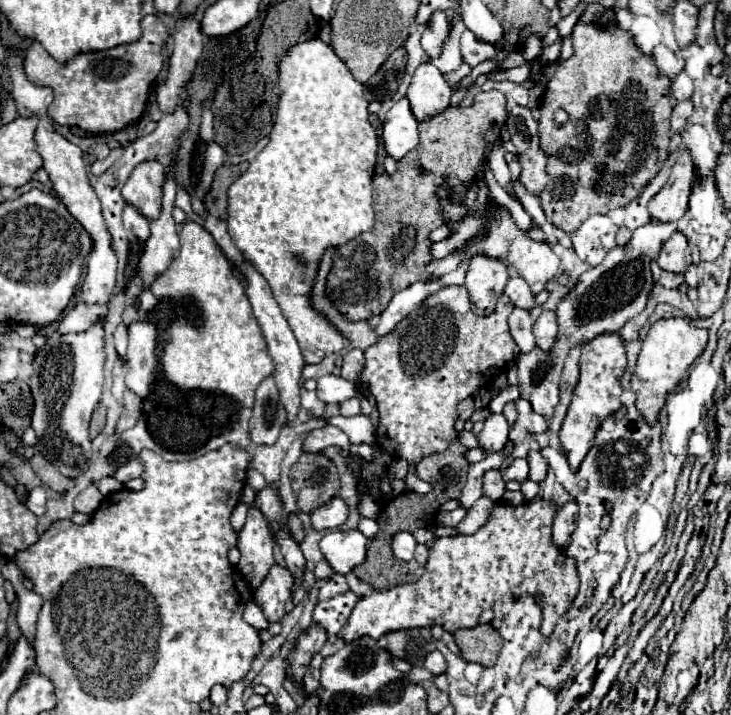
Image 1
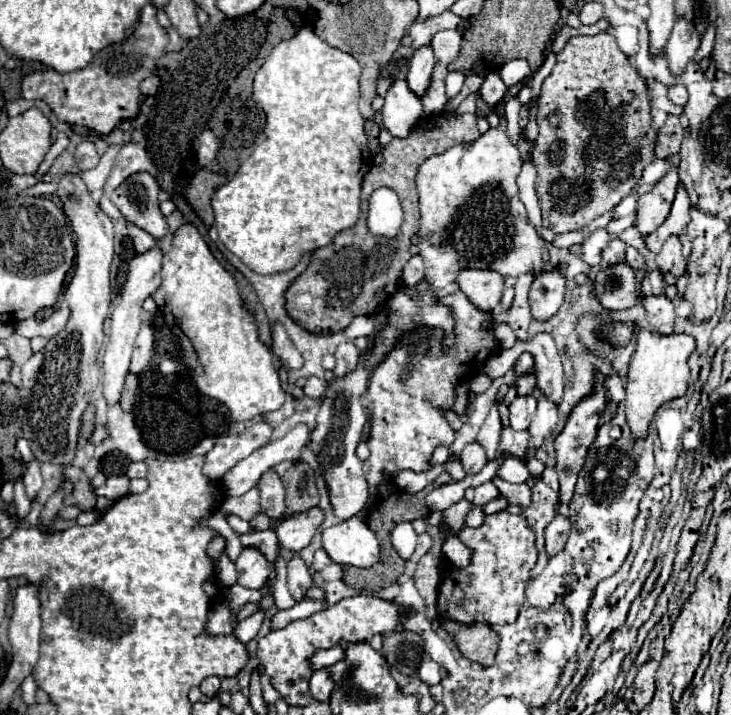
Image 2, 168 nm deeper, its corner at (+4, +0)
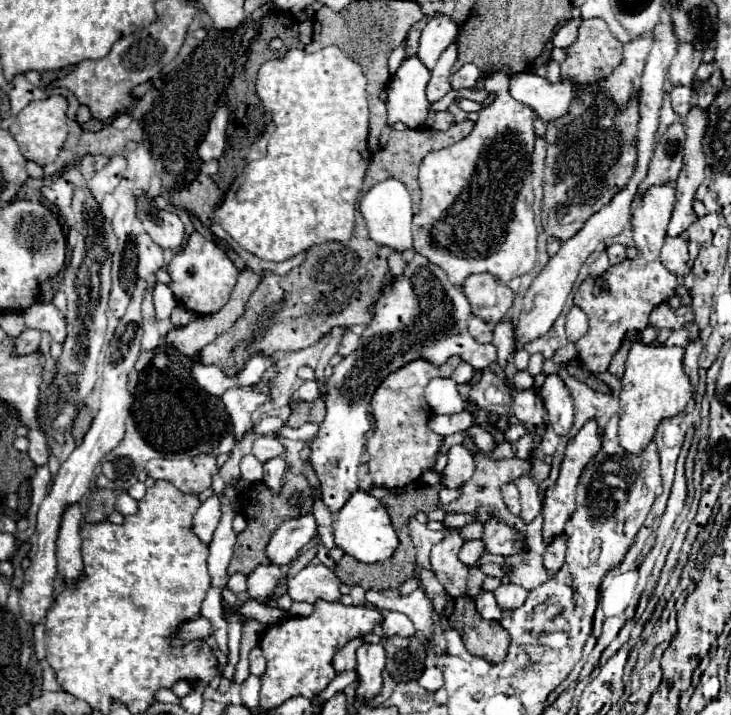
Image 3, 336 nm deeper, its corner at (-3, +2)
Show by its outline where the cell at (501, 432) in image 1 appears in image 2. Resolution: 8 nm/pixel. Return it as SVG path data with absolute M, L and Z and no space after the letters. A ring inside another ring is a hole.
M477 441L469 443L469 445L463 449L463 453L461 453L461 465L463 465L463 469L465 469L469 475L471 475L471 473L479 473L485 463L487 463L487 459L485 459L485 449L483 449Z

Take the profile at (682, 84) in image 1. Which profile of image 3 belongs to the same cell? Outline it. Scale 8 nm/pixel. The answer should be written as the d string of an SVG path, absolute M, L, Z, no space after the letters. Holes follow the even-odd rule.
M674 87L670 91L670 101L672 101L672 109L686 117L686 113L690 111L690 97L692 97L692 89L690 87Z

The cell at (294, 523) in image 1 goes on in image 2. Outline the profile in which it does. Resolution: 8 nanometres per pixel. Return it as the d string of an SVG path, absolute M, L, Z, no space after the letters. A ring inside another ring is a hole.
M267 471L259 483L261 491L261 509L265 515L273 519L281 519L285 515L285 487L275 471Z

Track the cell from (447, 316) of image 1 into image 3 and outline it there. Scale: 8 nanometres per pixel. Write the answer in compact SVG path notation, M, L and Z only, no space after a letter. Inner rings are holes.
M458 357L448 359L444 365L434 367L432 363L418 359L402 369L390 373L372 397L372 415L374 415L374 433L368 437L366 453L368 453L368 471L372 483L376 487L396 489L416 481L426 469L432 469L436 461L436 453L444 437L432 433L428 429L430 409L424 401L424 389L430 379L434 377L450 377L456 365L460 363Z

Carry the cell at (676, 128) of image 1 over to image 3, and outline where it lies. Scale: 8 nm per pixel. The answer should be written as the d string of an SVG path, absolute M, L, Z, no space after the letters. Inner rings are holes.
M674 123L666 129L666 133L660 137L654 149L644 185L650 187L650 185L666 185L676 181L682 169L682 155L684 155L682 149L684 149L684 125Z

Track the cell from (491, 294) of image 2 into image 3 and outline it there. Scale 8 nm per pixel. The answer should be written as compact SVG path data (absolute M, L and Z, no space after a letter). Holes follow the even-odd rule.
M488 273L468 277L462 289L472 305L472 313L486 323L500 323L514 301L512 289Z

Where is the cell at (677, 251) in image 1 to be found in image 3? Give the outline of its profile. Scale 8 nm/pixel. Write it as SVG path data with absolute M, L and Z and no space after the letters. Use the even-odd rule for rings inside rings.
M668 237L660 251L662 265L674 275L688 275L692 271L692 261L688 257L688 241L684 237Z

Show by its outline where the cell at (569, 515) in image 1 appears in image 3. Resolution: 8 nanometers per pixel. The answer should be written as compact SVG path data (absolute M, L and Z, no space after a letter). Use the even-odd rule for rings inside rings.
M564 537L554 539L554 541L546 547L546 551L544 551L544 555L542 555L542 561L544 561L544 569L546 569L550 575L556 573L556 571L562 567L562 563L564 563L564 551L566 551L566 539L564 539Z

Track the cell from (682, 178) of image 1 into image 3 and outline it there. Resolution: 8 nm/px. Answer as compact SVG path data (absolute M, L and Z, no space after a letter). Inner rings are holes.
M672 183L646 189L632 203L632 233L634 233L634 245L640 255L632 261L624 259L622 263L608 267L604 271L604 275L598 279L588 277L586 281L580 283L580 287L574 295L574 305L584 309L584 313L588 315L590 327L588 327L586 335L576 343L576 351L580 357L580 363L586 371L604 373L608 369L608 363L612 361L614 353L622 345L624 335L630 329L638 329L638 331L646 329L650 311L676 293L676 285L678 285L676 275L672 275L660 263L660 247L664 245L664 239L666 239L672 207L674 207L674 185ZM600 279L604 281L604 285L600 287L600 293L596 295L594 287L598 285Z

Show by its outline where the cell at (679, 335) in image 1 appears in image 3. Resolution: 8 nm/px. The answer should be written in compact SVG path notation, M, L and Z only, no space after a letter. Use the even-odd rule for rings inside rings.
M632 343L630 353L626 357L626 371L620 379L620 445L628 453L642 453L646 445L652 441L656 427L662 419L674 417L684 411L686 403L692 397L690 381L682 367L684 351L680 347L650 347L644 343Z

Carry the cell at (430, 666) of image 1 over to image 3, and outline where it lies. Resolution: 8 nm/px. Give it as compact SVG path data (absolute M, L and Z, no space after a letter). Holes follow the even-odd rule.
M426 667L426 671L422 673L422 677L418 681L430 693L436 693L444 685L444 677L442 677L442 671L438 667Z

